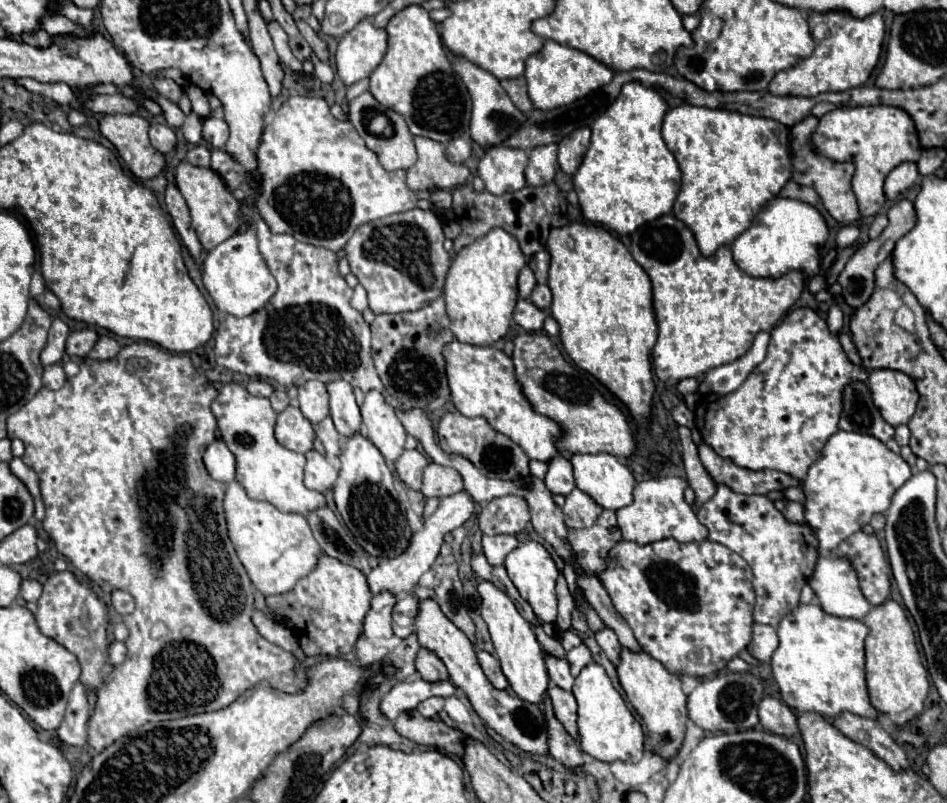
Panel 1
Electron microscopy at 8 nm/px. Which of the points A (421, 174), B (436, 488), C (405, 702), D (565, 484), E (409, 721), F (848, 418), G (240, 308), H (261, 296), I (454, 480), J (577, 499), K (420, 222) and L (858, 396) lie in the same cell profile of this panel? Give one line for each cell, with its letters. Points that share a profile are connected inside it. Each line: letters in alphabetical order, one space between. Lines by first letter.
A
B I
C
D
E
F L
G H
J
K

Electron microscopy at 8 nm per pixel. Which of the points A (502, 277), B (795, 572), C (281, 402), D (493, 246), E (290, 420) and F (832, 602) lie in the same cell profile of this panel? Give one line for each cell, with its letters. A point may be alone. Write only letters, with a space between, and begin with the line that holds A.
A D
B
C
E
F

